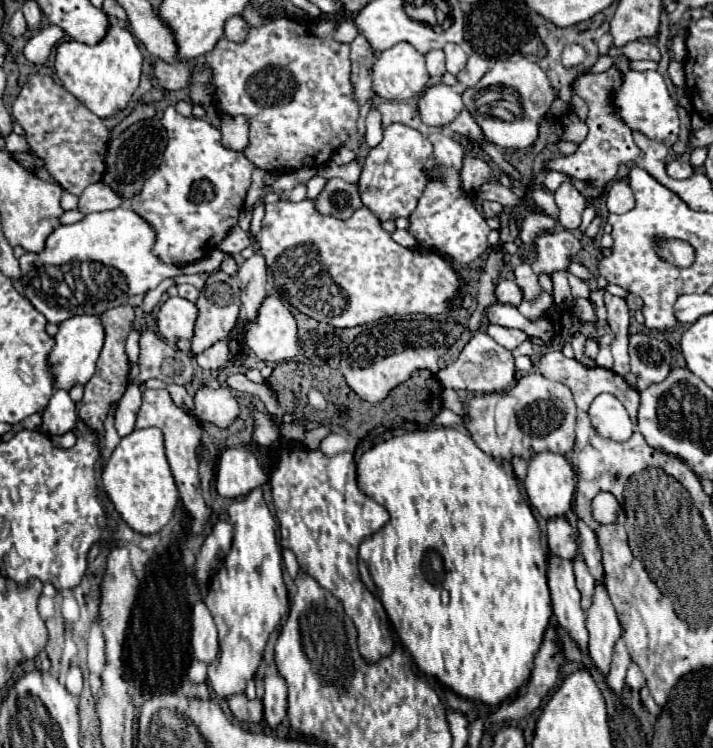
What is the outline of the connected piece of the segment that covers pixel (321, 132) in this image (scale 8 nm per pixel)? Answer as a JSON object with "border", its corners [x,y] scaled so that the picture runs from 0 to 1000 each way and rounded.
{"border":[[[390,21],[365,37],[351,37],[339,59],[309,51],[286,83],[300,96],[303,115],[303,144],[323,155],[342,152],[351,163],[351,195],[342,209],[356,217],[356,222],[370,227],[418,227],[418,225],[446,225],[460,219],[468,201],[485,195],[491,198],[502,217],[511,219],[519,198],[502,176],[502,150],[505,142],[496,134],[496,115],[491,107],[491,59],[477,59],[468,53],[474,27],[454,24],[432,37],[418,29]]]}

